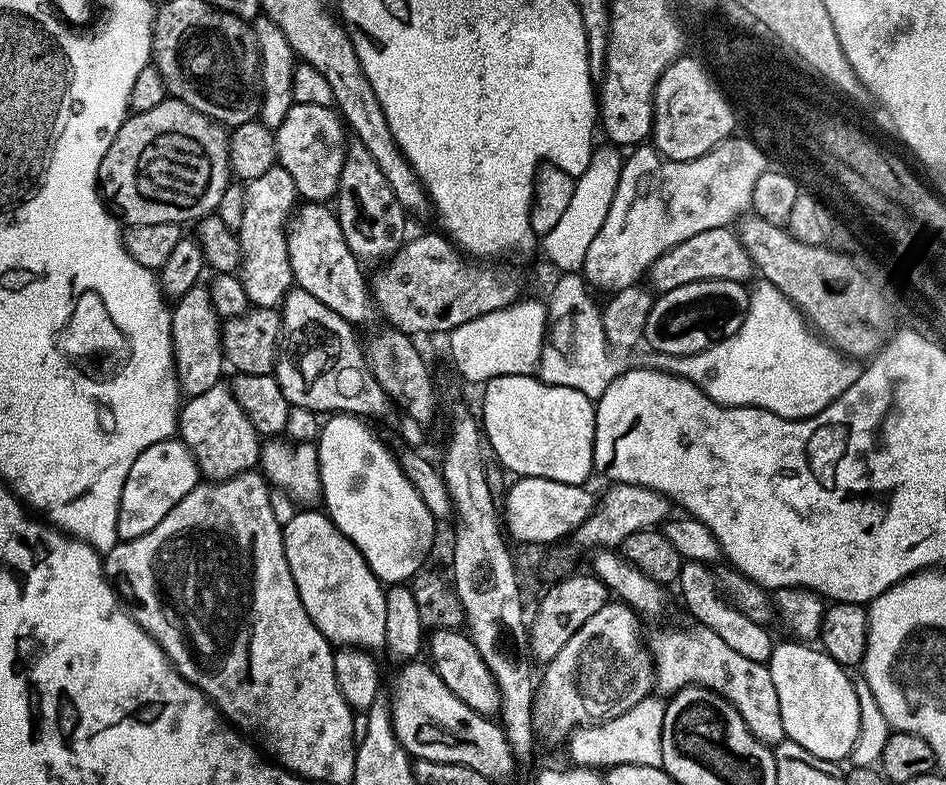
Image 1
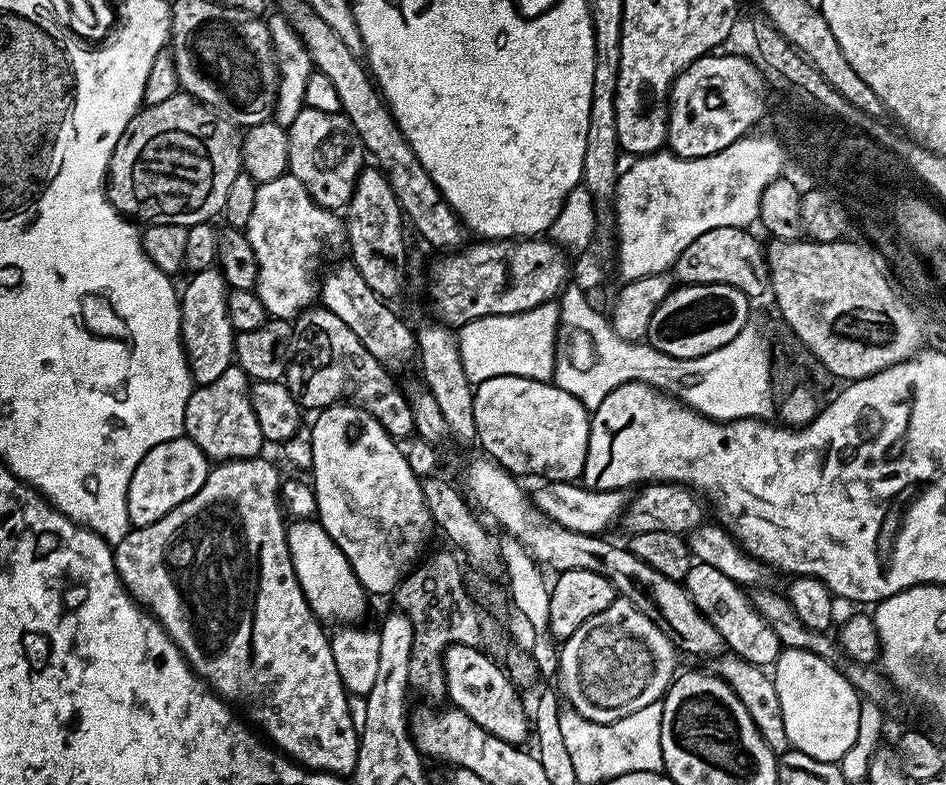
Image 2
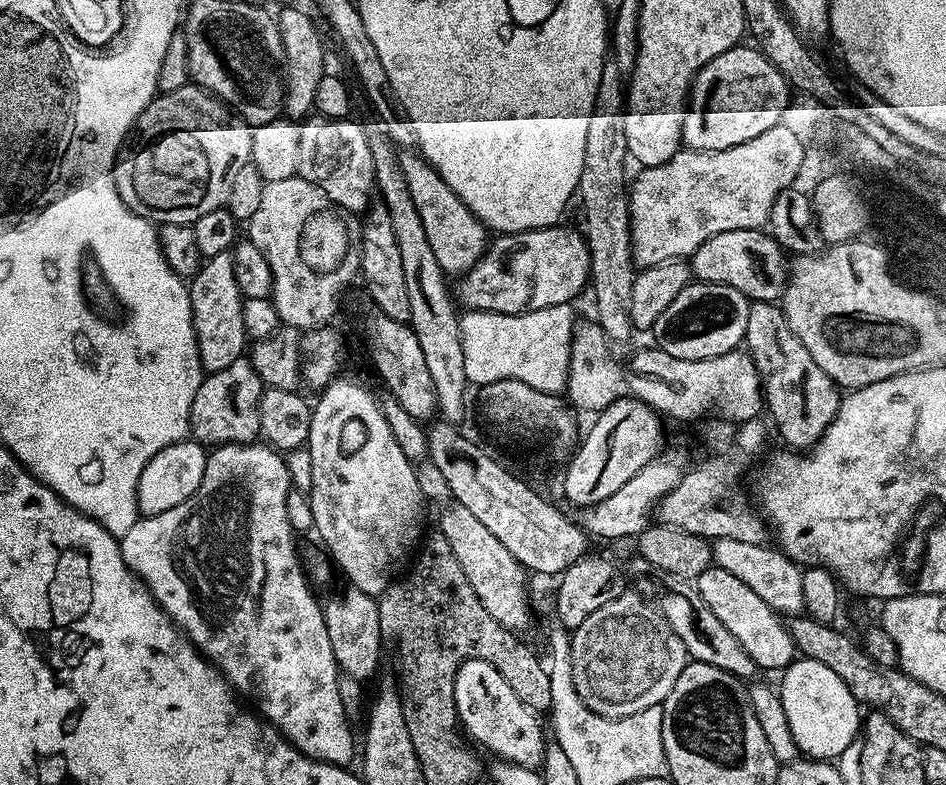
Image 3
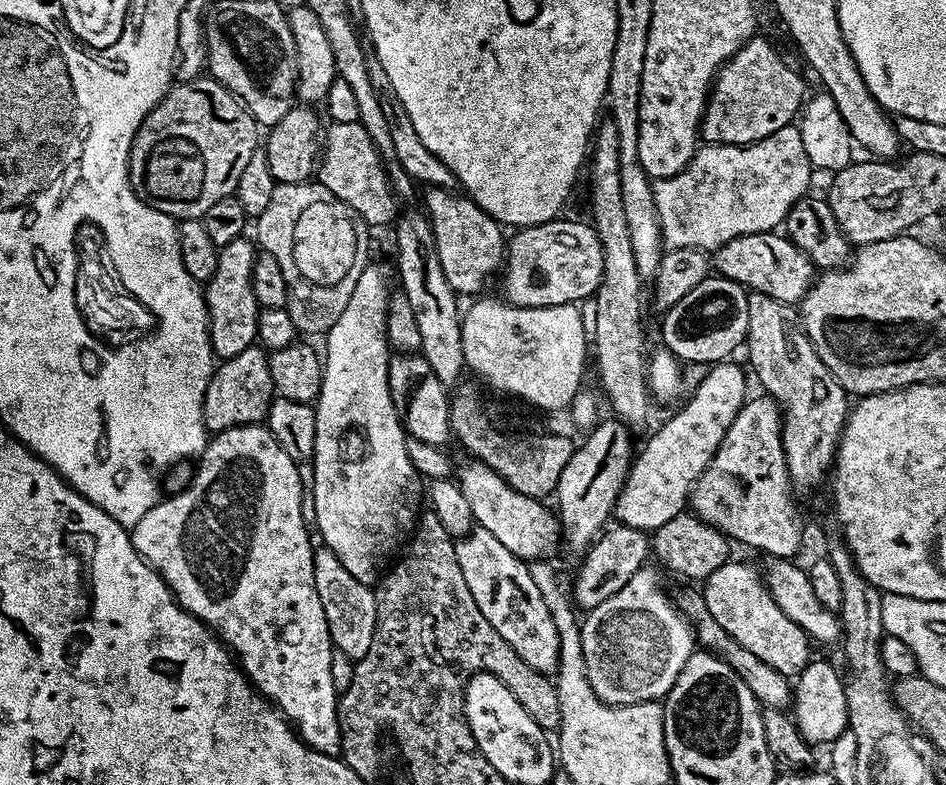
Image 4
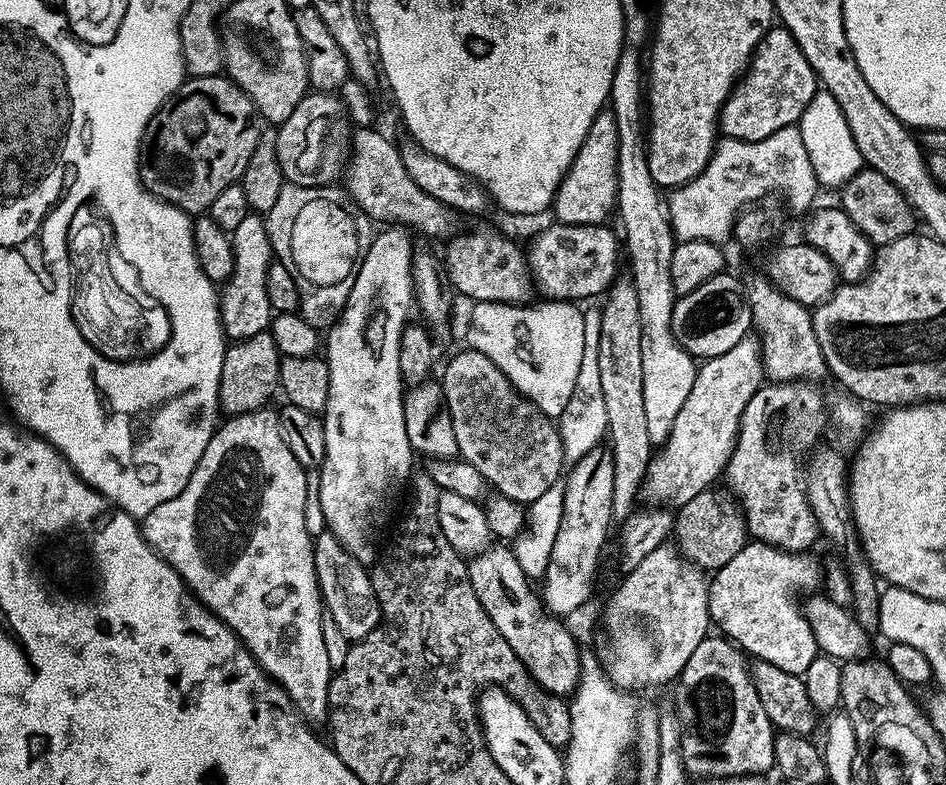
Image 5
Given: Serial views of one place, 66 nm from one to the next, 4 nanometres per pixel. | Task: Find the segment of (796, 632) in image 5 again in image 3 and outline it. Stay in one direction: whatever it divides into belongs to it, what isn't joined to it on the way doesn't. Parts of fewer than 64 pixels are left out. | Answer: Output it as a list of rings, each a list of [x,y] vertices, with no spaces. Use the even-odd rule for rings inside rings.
[[[709,566],[706,570],[702,570],[700,576],[696,577],[694,587],[696,593],[702,598],[702,602],[706,602],[706,606],[710,606],[710,611],[722,621],[722,626],[726,626],[726,630],[730,630],[730,634],[734,634],[734,638],[742,642],[742,650],[750,654],[757,669],[783,670],[797,659],[796,643],[792,641],[787,623],[775,610],[766,606],[766,602],[762,602],[762,598],[758,598],[758,594],[754,594],[754,590],[746,586],[746,582],[734,578],[734,574],[726,570]]]

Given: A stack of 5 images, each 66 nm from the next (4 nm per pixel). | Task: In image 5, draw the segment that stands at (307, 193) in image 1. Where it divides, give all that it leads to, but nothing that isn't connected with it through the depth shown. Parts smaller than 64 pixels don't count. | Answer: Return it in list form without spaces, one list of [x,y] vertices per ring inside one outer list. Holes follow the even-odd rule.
[[[362,126],[353,135],[354,155],[346,166],[344,183],[355,207],[362,209],[375,223],[401,224],[430,238],[451,239],[458,226],[457,213],[414,183],[404,168],[397,145],[374,129]]]

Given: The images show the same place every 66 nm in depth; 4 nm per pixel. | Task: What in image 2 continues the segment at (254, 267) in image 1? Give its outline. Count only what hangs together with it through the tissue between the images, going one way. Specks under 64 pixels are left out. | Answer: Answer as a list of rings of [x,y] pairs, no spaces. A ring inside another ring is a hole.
[[[292,175],[279,176],[274,178],[274,182],[266,182],[257,187],[254,194],[254,211],[250,214],[246,231],[250,247],[254,250],[254,258],[258,258],[258,278],[254,291],[264,309],[268,311],[269,317],[292,322],[305,308],[313,307],[312,259],[323,254],[328,236],[340,241],[345,239],[346,224],[338,217],[340,216],[335,211],[320,208],[306,192],[302,182]]]

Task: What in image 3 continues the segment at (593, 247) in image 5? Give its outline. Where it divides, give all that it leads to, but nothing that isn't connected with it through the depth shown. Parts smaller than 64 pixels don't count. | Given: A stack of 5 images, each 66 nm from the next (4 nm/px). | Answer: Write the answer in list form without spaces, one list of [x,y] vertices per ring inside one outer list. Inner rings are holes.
[[[565,226],[535,228],[525,232],[500,234],[489,243],[483,258],[471,268],[454,288],[454,296],[461,309],[470,312],[494,314],[526,314],[559,304],[572,304],[576,295],[590,284],[592,267],[588,253],[588,241],[579,231]]]

